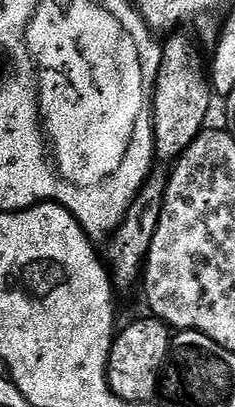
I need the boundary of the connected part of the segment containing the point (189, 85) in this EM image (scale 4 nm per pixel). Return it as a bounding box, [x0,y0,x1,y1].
[151,31,213,163]

